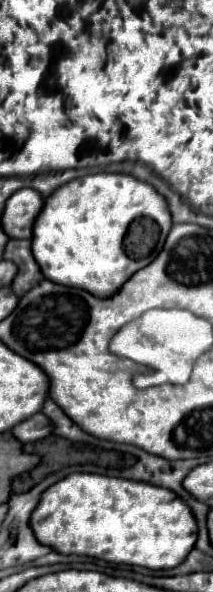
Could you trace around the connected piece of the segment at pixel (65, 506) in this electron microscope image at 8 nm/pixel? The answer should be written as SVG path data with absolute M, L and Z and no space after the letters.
M73 473L51 485L41 495L29 523L35 537L57 553L87 555L155 571L183 563L197 541L191 509L169 489L97 473Z

